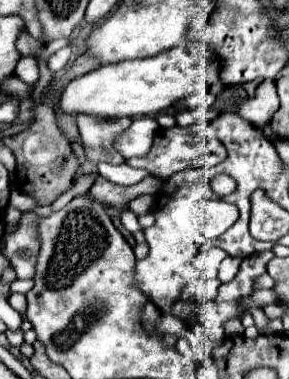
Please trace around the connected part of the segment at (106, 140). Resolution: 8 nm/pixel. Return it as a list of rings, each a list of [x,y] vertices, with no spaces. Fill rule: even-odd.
[[[77,114],[79,134],[85,146],[85,154],[91,162],[109,162],[109,164],[123,164],[125,158],[113,150],[113,140],[123,128],[131,124],[131,118],[95,118]]]

